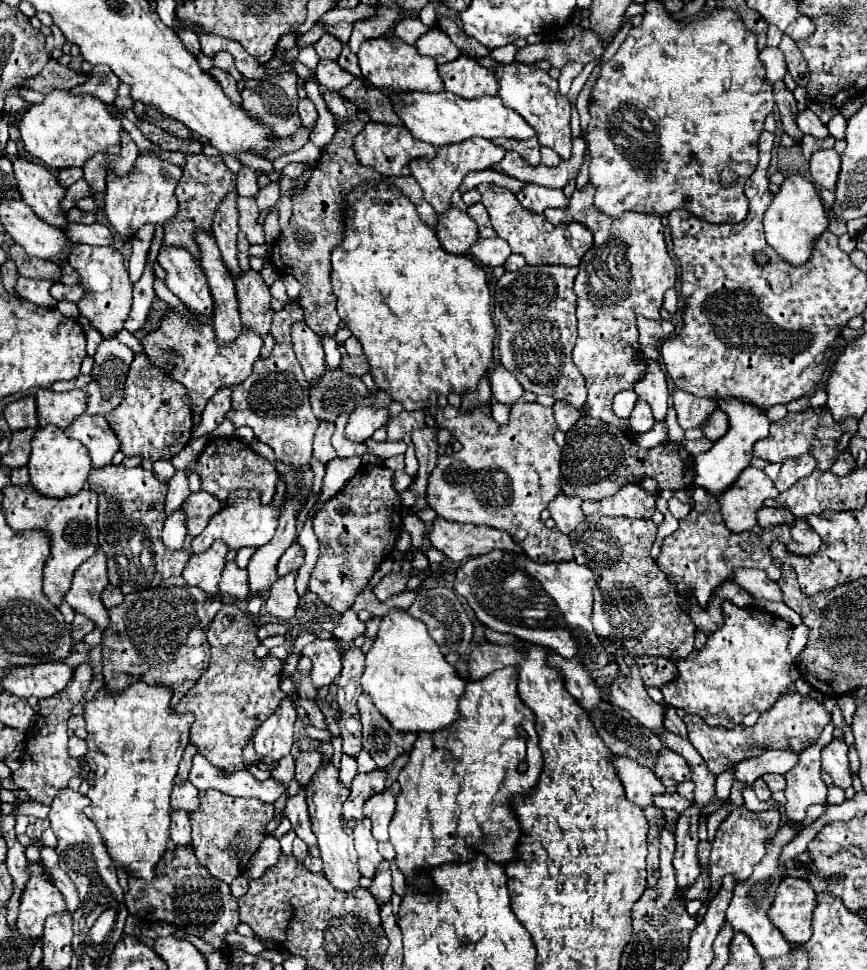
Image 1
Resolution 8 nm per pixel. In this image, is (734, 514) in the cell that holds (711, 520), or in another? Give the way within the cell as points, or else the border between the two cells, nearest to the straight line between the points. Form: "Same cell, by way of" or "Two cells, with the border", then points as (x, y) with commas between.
Two cells, with the border (717, 500), (725, 526), (732, 533), (747, 533), (747, 530), (752, 530), (758, 525)

